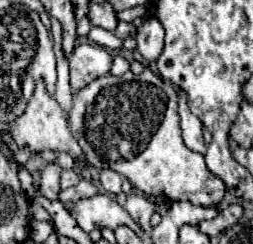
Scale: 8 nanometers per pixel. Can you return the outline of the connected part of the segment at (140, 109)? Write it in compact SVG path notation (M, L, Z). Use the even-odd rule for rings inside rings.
M150 68L140 76L126 72L124 76L106 74L96 78L90 86L74 94L70 110L70 132L78 140L86 162L96 170L110 168L126 176L134 188L154 196L152 200L158 206L162 206L164 200L188 200L204 208L218 206L226 188L206 168L204 156L186 148L178 122L176 90L160 76L152 74Z

